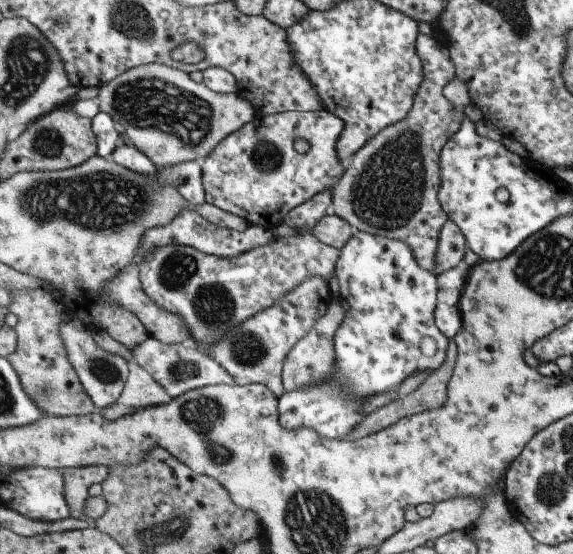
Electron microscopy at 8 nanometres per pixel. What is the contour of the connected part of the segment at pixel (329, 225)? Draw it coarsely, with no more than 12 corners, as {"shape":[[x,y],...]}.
{"shape":[[331,213],[306,233],[340,250],[354,232]]}

